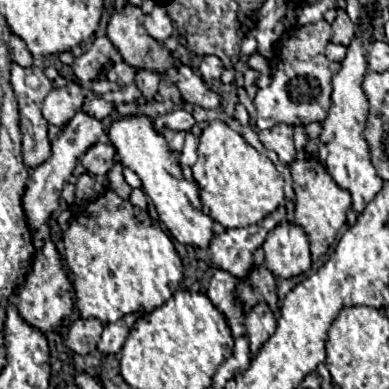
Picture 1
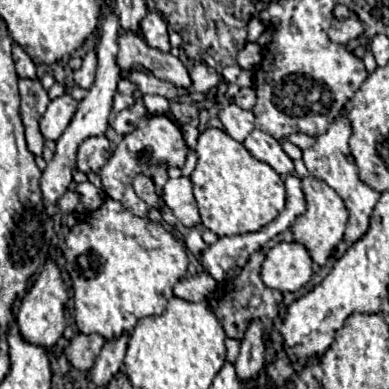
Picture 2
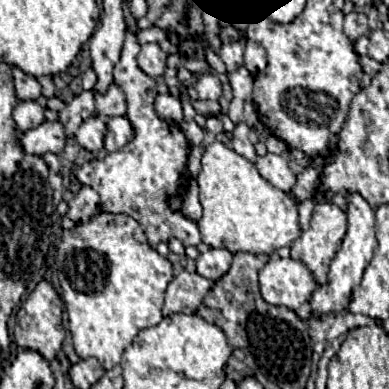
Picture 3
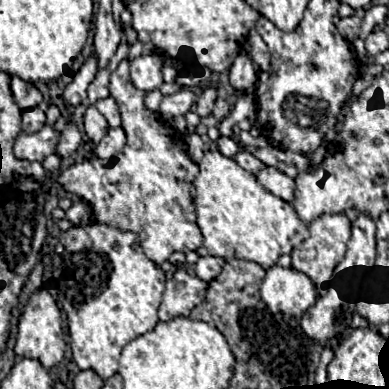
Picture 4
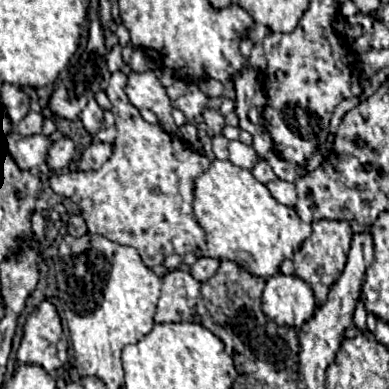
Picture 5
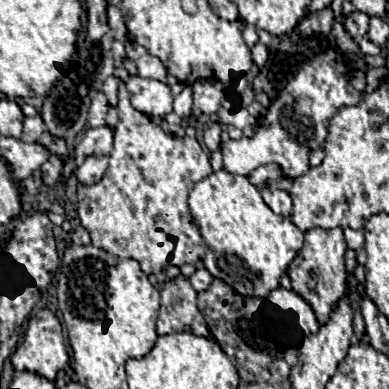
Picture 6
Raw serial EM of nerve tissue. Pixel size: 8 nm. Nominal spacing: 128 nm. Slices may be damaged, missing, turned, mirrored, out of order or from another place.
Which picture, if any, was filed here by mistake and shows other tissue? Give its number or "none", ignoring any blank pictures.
none

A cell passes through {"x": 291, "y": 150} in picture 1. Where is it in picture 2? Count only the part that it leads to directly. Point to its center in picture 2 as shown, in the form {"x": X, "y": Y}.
{"x": 266, "y": 149}

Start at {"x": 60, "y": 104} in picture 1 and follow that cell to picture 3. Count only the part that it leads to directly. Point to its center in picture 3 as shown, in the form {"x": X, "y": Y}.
{"x": 49, "y": 138}

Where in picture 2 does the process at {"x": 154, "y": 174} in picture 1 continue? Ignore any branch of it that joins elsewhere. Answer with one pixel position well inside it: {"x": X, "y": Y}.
{"x": 178, "y": 198}

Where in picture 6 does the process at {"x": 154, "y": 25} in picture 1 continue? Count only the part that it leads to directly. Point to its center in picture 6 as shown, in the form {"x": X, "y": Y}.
{"x": 151, "y": 96}

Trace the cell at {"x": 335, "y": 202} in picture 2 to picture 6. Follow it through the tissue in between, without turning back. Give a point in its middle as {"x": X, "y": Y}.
{"x": 319, "y": 273}

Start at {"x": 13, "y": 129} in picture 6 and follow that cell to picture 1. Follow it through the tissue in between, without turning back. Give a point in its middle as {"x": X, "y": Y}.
{"x": 18, "y": 50}

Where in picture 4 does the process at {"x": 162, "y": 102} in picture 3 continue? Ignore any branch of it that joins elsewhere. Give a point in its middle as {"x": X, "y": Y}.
{"x": 177, "y": 105}

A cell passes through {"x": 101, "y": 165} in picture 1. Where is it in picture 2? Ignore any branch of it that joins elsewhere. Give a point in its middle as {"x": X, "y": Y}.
{"x": 92, "y": 154}

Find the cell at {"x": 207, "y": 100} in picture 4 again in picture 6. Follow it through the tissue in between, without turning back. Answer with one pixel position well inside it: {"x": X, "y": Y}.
{"x": 213, "y": 136}

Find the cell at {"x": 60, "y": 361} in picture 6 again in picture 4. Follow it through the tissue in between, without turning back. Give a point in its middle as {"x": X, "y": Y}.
{"x": 40, "y": 336}

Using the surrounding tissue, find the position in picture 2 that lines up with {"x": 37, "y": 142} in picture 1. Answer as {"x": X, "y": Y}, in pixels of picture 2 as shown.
{"x": 38, "y": 146}

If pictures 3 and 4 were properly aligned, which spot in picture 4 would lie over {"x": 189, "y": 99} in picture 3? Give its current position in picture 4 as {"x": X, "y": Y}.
{"x": 187, "y": 99}

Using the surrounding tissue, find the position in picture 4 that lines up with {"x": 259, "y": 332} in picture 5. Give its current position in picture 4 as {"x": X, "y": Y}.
{"x": 260, "y": 332}

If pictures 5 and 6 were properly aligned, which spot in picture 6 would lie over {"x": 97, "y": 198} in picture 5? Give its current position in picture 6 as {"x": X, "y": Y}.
{"x": 100, "y": 197}

